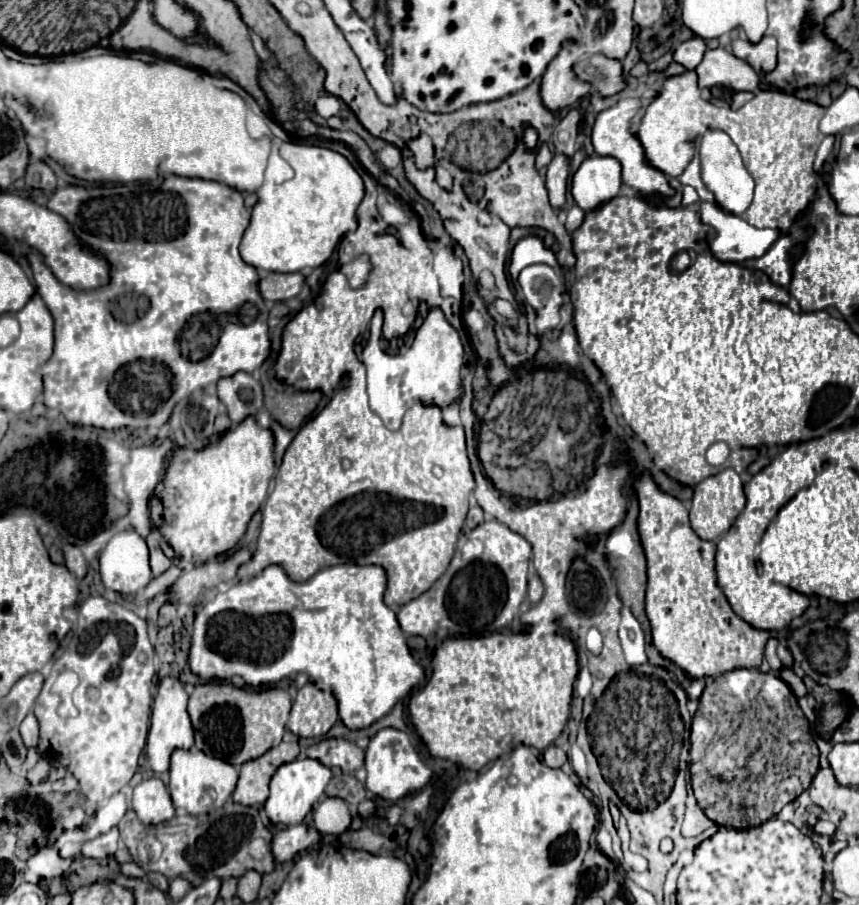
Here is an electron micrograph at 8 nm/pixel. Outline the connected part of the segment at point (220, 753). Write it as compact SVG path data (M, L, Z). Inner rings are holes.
M230 683L196 685L188 701L188 713L196 733L196 749L210 757L222 757L234 767L240 767L242 763L260 757L272 745L282 741L290 707L290 693L282 687L254 691Z

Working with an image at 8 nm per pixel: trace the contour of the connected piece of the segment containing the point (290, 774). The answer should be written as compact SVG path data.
M304 757L304 759L296 759L296 761L280 765L270 783L270 797L264 803L268 819L274 825L284 825L284 827L302 823L304 817L318 803L318 799L324 795L328 781L330 781L330 769L324 763L320 763L318 759Z

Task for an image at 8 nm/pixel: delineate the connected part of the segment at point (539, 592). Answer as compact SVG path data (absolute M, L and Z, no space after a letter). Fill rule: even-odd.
M532 575L528 579L528 599L530 599L530 603L538 603L542 599L542 595L544 595L542 581L540 581L538 575Z

